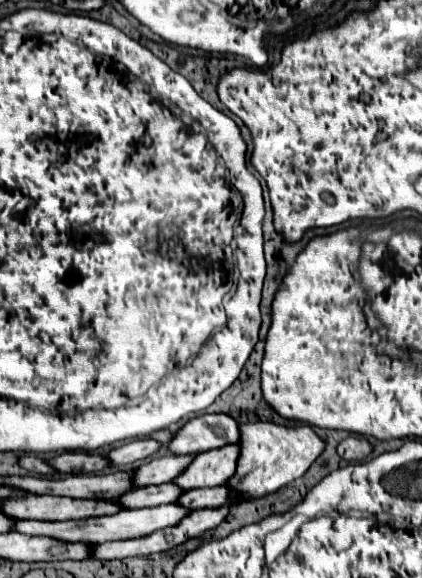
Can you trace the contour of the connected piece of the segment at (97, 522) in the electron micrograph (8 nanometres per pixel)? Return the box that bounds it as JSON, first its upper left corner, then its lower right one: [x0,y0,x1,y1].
[16,502,192,542]

